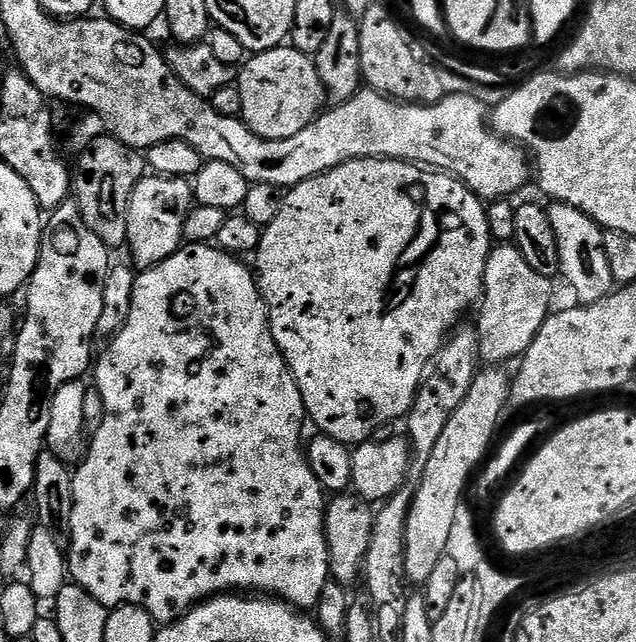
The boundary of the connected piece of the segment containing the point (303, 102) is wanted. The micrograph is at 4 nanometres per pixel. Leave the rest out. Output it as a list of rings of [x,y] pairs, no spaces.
[[[291,46],[271,48],[265,52],[249,55],[239,69],[238,87],[242,94],[240,116],[244,123],[254,134],[271,140],[294,138],[294,134],[298,134],[298,130],[302,130],[311,120],[315,120],[320,115],[326,104],[324,83],[316,69],[315,59]]]

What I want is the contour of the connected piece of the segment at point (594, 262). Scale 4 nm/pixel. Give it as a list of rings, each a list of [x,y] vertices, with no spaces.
[[[552,202],[547,205],[550,226],[558,238],[558,258],[560,276],[568,279],[572,292],[581,305],[597,304],[613,291],[614,281],[611,276],[610,261],[603,249],[605,229],[594,223],[580,208],[569,204]]]

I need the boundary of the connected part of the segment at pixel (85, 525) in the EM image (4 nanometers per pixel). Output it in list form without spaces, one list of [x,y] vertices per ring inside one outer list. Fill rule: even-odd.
[[[185,243],[170,258],[166,258],[161,264],[155,264],[153,268],[145,268],[137,275],[134,286],[134,302],[130,306],[130,314],[126,322],[116,336],[107,341],[104,353],[97,355],[94,360],[94,380],[95,388],[102,394],[102,402],[106,406],[106,418],[102,422],[102,427],[97,432],[91,433],[90,443],[87,445],[84,458],[80,461],[72,477],[72,513],[70,514],[70,543],[66,549],[66,559],[68,571],[71,579],[80,587],[87,590],[98,602],[102,602],[104,607],[111,610],[121,608],[124,604],[133,604],[139,608],[147,610],[157,625],[167,626],[180,619],[181,616],[203,604],[205,600],[221,594],[232,594],[237,590],[243,590],[248,594],[267,594],[272,598],[279,598],[300,610],[312,610],[319,604],[322,598],[322,590],[330,583],[328,574],[328,547],[326,546],[326,534],[324,533],[324,510],[326,507],[326,493],[320,487],[318,478],[314,478],[314,470],[310,470],[306,448],[302,441],[304,436],[304,424],[306,425],[306,413],[302,394],[294,382],[292,372],[288,369],[288,364],[284,361],[284,356],[278,350],[278,346],[272,337],[272,331],[268,325],[268,307],[264,305],[264,295],[260,293],[259,283],[254,275],[253,269],[244,265],[243,259],[237,258],[231,252],[224,252],[219,246],[207,244]]]

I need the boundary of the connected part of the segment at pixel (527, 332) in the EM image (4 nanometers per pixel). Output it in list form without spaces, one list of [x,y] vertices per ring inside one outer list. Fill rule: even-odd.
[[[497,243],[488,253],[484,291],[478,304],[480,317],[474,321],[478,350],[480,351],[479,359],[485,365],[504,366],[507,365],[507,360],[516,362],[523,357],[525,350],[534,342],[538,330],[542,330],[542,326],[548,321],[548,317],[553,311],[552,284],[553,281],[549,277],[538,274],[538,270],[534,270],[530,266],[530,262],[526,262],[526,258],[522,258],[522,254],[516,249],[515,243]]]

